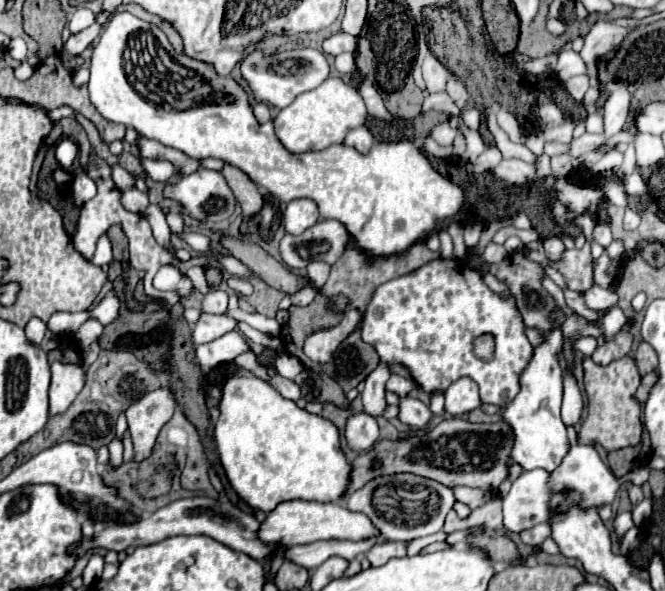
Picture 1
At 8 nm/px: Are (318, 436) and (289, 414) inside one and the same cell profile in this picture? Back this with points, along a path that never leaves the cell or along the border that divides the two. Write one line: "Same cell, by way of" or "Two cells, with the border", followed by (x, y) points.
Same cell, by way of (297, 432)

